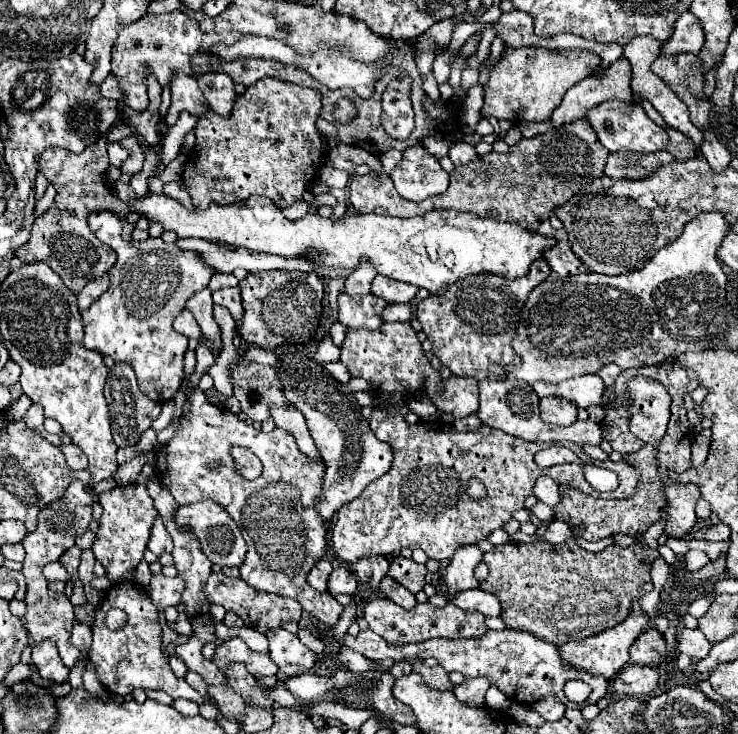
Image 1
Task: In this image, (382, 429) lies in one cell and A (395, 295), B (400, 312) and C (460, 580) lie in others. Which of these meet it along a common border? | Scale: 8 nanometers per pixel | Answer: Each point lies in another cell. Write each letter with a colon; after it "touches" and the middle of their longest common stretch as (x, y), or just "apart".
A: apart
B: apart
C: touches (462, 546)

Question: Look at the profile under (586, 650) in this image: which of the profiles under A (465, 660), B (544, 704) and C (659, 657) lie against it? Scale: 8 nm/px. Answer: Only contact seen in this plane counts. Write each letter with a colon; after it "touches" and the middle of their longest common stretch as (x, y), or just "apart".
A: touches (577, 669)
B: apart
C: touches (635, 640)

